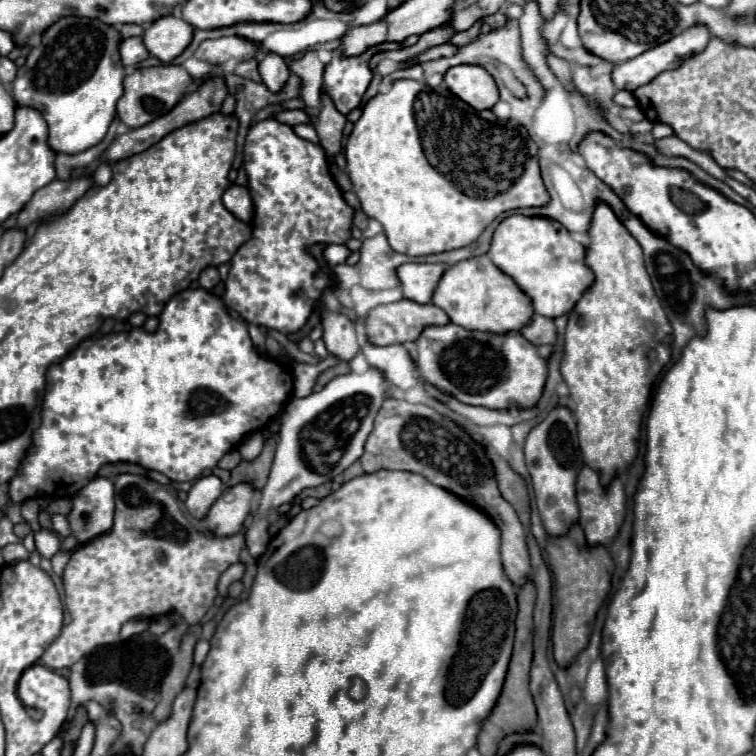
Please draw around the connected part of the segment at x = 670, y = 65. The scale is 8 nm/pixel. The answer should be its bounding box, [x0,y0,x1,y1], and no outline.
[611,24,711,92]

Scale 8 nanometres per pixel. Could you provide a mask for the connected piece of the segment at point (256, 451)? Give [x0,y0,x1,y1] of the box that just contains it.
[239,432,265,460]

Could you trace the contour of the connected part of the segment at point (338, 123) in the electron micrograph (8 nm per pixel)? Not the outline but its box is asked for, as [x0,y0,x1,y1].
[315,90,347,158]

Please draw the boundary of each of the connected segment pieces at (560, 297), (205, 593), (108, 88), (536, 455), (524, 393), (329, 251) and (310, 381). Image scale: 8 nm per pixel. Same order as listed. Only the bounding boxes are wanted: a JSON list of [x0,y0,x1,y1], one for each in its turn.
[[487,214,593,318],[43,474,245,668],[11,16,125,154],[525,408,583,536],[415,324,547,408],[323,244,351,266],[293,356,339,398]]

